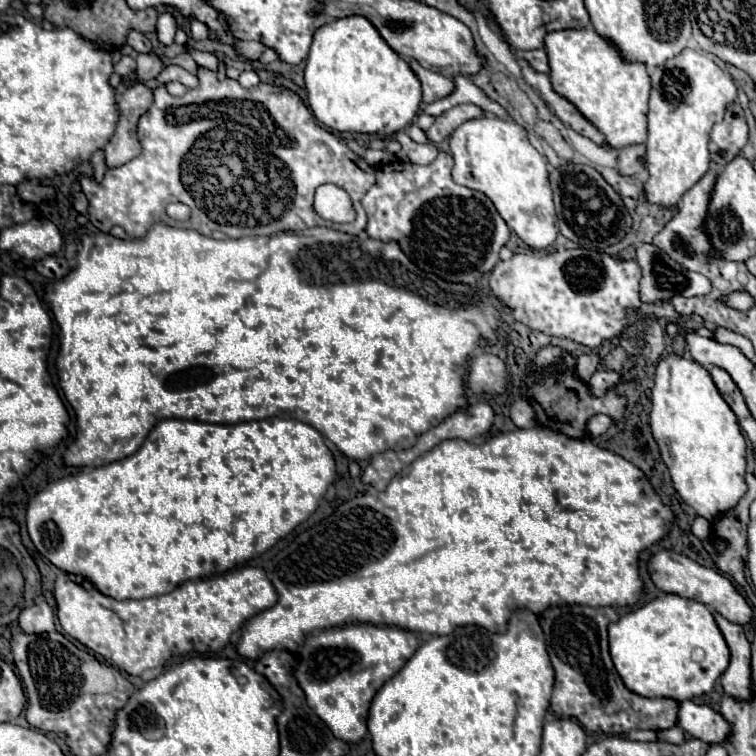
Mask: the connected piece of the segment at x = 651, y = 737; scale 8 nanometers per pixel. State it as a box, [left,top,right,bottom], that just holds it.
[627,730,657,742]

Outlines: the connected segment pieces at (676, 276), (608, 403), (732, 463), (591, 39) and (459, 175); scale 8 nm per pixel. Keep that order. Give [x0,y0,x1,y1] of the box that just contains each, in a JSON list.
[[637,244,711,302],[521,346,627,438],[649,356,747,522],[545,28,651,150],[449,114,557,250]]

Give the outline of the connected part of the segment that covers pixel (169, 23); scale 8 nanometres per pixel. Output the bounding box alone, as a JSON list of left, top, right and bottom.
[157,14,175,42]

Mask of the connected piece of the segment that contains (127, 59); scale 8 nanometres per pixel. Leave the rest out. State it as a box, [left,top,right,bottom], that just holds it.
[114,56,136,77]

